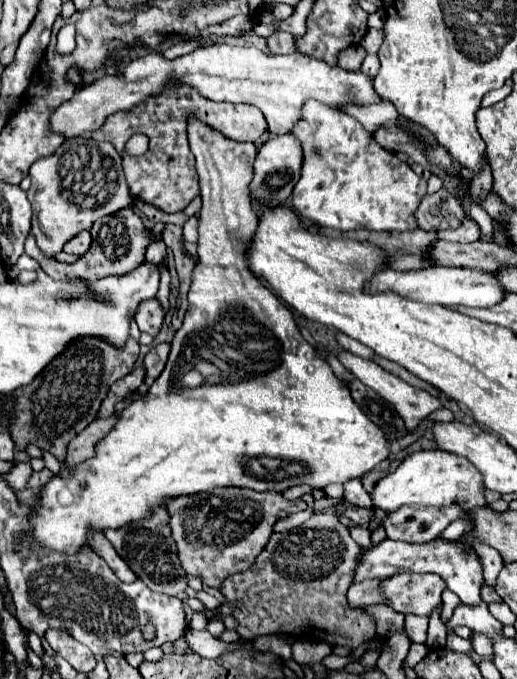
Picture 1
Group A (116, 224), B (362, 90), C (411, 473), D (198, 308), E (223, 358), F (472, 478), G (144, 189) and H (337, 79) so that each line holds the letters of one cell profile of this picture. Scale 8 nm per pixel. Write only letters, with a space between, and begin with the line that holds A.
A
B H
C F
D E
G

